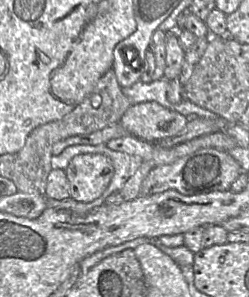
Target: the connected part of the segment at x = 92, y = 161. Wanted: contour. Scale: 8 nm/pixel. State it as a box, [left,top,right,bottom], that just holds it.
[65,154,114,203]

